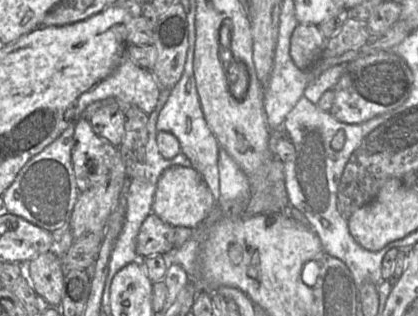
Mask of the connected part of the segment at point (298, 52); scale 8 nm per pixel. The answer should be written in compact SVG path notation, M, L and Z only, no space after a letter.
M301 23L291 36L290 55L298 68L309 69L326 49L326 38L318 25Z

